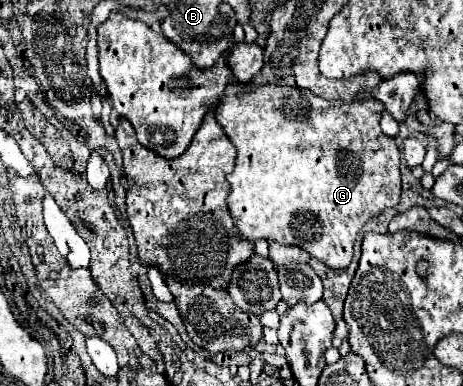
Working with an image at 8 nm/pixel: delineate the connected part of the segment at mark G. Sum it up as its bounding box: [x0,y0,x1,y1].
[215,84,401,268]

